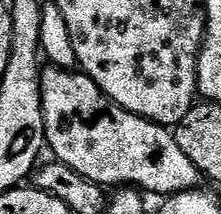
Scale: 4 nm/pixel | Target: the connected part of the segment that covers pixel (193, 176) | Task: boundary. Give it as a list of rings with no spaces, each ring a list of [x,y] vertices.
[[[43,67],[42,109],[46,123],[46,143],[59,161],[67,164],[76,174],[103,186],[133,186],[143,193],[155,192],[158,198],[169,198],[177,192],[193,192],[203,183],[204,177],[197,166],[180,150],[174,132],[169,127],[154,124],[143,116],[124,110],[100,90],[90,76],[68,68]]]

